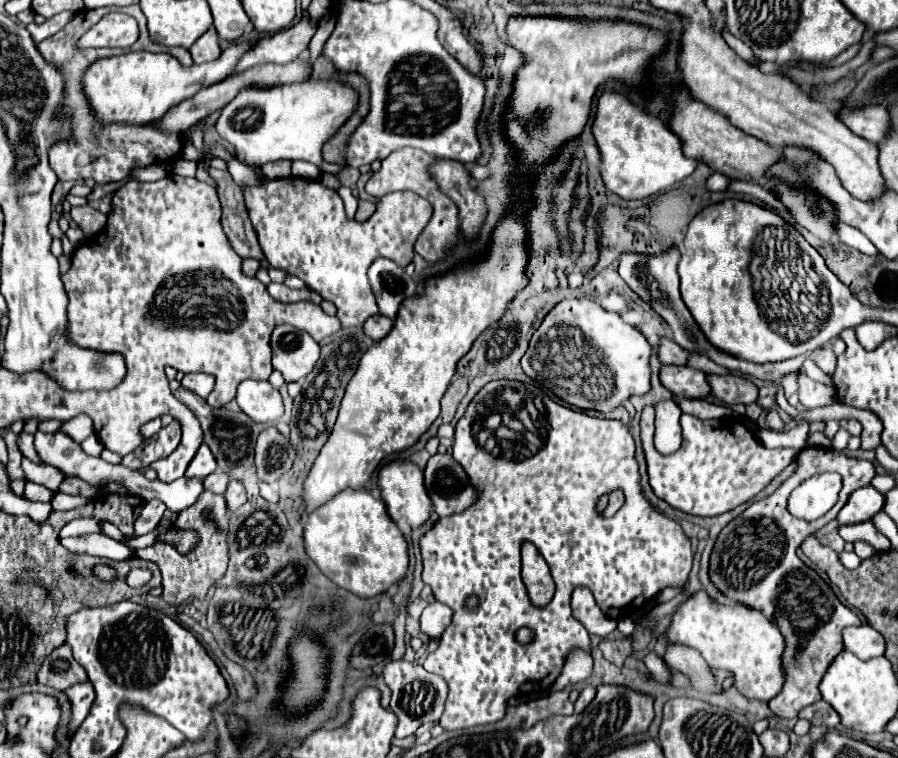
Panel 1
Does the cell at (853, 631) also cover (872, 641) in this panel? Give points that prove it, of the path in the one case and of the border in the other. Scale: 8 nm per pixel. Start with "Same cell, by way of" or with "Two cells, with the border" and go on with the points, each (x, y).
Same cell, by way of (863, 639)

